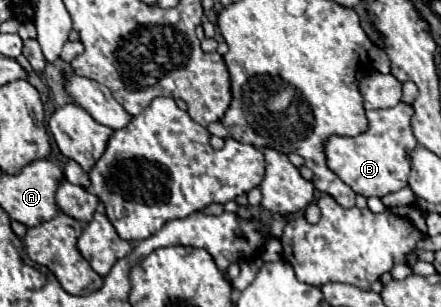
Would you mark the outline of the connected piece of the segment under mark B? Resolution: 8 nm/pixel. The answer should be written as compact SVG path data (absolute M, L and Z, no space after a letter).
M399 102L393 108L367 110L369 128L351 138L351 136L329 136L325 142L325 158L331 172L335 172L353 192L363 194L365 198L377 196L383 198L391 192L397 192L407 186L407 170L411 168L409 154L417 146L417 140L409 126L411 106Z

